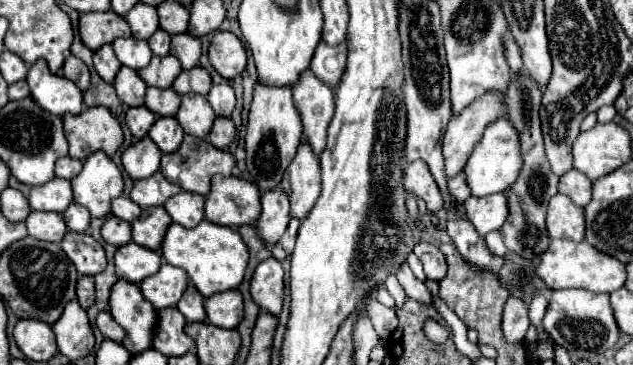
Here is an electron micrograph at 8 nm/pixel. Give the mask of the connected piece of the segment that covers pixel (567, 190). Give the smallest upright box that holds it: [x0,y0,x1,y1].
[559,170,591,206]

